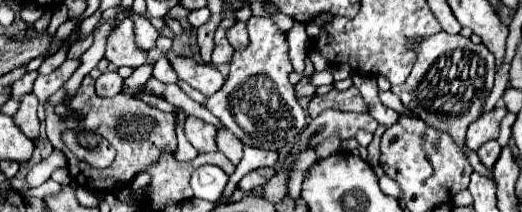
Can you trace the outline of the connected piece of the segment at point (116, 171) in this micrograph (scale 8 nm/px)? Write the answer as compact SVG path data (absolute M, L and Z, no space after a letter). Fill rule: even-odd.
M90 75L84 77L84 81L80 85L80 91L76 91L76 95L72 99L64 99L64 107L70 113L78 115L78 119L64 119L64 115L58 115L54 111L54 105L50 105L48 101L44 103L46 135L48 135L50 143L66 155L68 171L70 171L72 181L76 181L80 187L86 187L94 195L112 193L116 189L126 187L144 167L150 167L152 163L156 163L156 159L160 159L160 155L164 151L174 151L176 149L174 113L164 113L158 107L148 105L146 101L136 99L134 95L126 95L126 93L118 93L114 97L100 97L94 91L94 79ZM78 127L102 135L116 149L116 159L110 167L94 169L88 163L74 157L66 149L66 145L60 141L60 133L64 129L78 129Z

